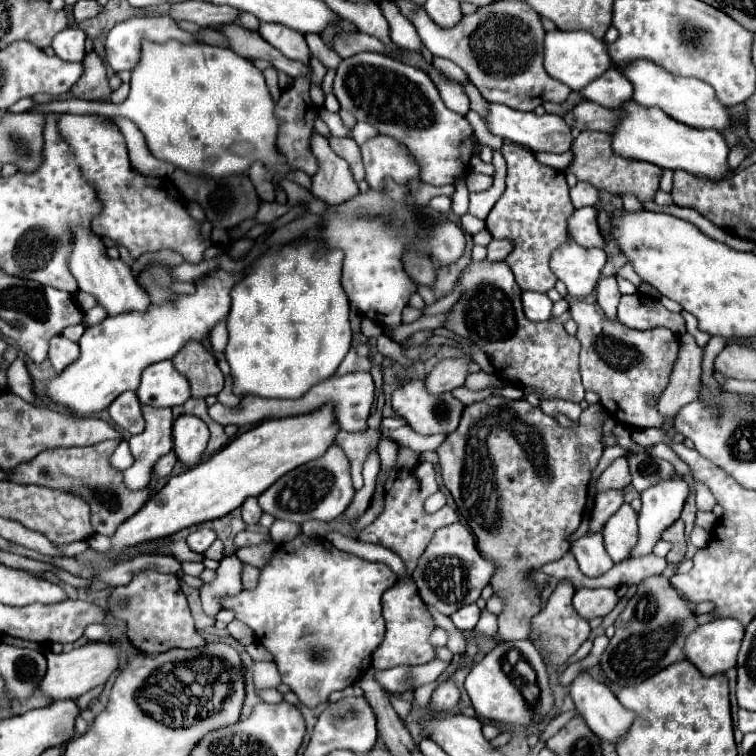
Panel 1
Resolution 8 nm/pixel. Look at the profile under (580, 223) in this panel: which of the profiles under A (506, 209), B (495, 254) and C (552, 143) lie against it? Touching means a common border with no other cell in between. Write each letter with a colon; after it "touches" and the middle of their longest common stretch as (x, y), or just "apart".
A: touches (567, 224)
B: apart
C: apart

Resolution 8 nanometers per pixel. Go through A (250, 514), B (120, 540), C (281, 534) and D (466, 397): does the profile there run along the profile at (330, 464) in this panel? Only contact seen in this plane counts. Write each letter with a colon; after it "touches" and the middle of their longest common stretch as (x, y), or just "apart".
A: touches (259, 505)
B: touches (295, 468)
C: touches (289, 521)
D: apart

